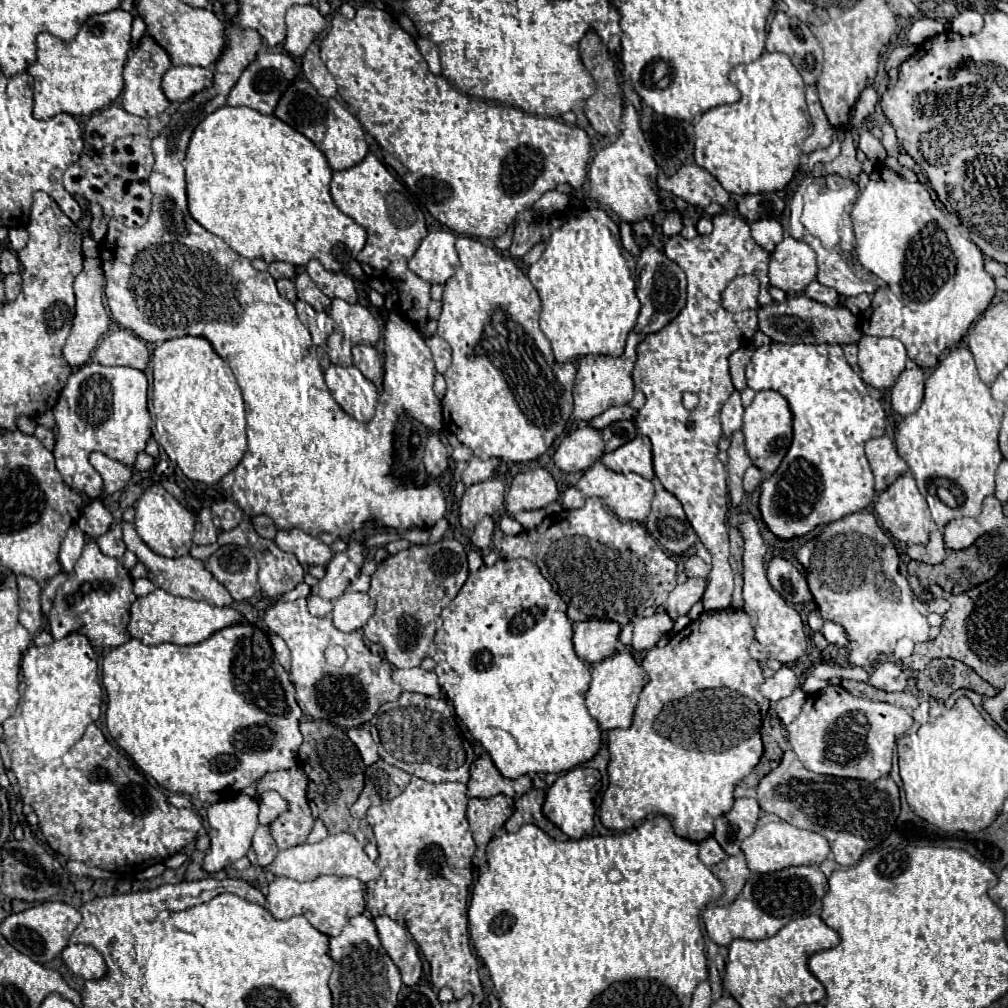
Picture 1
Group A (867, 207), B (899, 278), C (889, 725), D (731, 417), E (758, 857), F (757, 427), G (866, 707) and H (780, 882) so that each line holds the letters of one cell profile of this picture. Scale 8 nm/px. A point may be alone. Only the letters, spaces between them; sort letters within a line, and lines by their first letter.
A B
C G
D
E
F
H

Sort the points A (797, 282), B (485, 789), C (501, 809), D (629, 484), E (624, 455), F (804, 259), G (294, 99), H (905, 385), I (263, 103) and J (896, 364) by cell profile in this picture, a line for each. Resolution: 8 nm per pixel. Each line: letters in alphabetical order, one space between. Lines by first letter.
A F
B
C
D
E
G
H
I
J

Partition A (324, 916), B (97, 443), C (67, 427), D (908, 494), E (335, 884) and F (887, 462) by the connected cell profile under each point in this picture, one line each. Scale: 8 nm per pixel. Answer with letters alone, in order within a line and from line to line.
A E
B C
D
F

